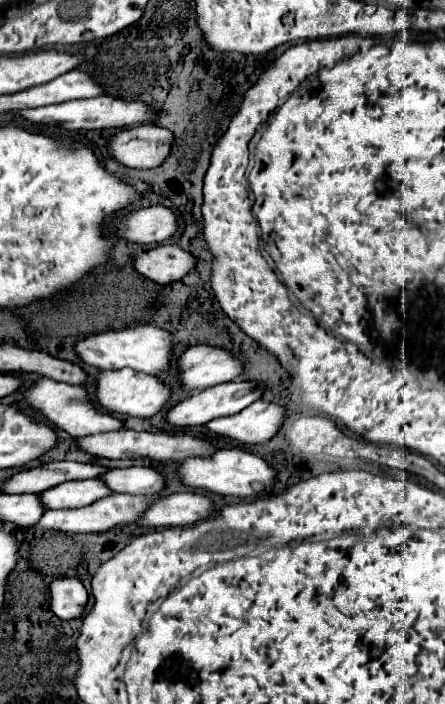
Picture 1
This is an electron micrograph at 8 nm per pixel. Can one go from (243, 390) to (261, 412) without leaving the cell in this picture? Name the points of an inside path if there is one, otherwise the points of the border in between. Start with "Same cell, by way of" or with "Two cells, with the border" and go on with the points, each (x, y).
Two cells, with the border (205, 426), (213, 419), (235, 415), (235, 413), (239, 413), (239, 411), (248, 407), (251, 403), (260, 400)

